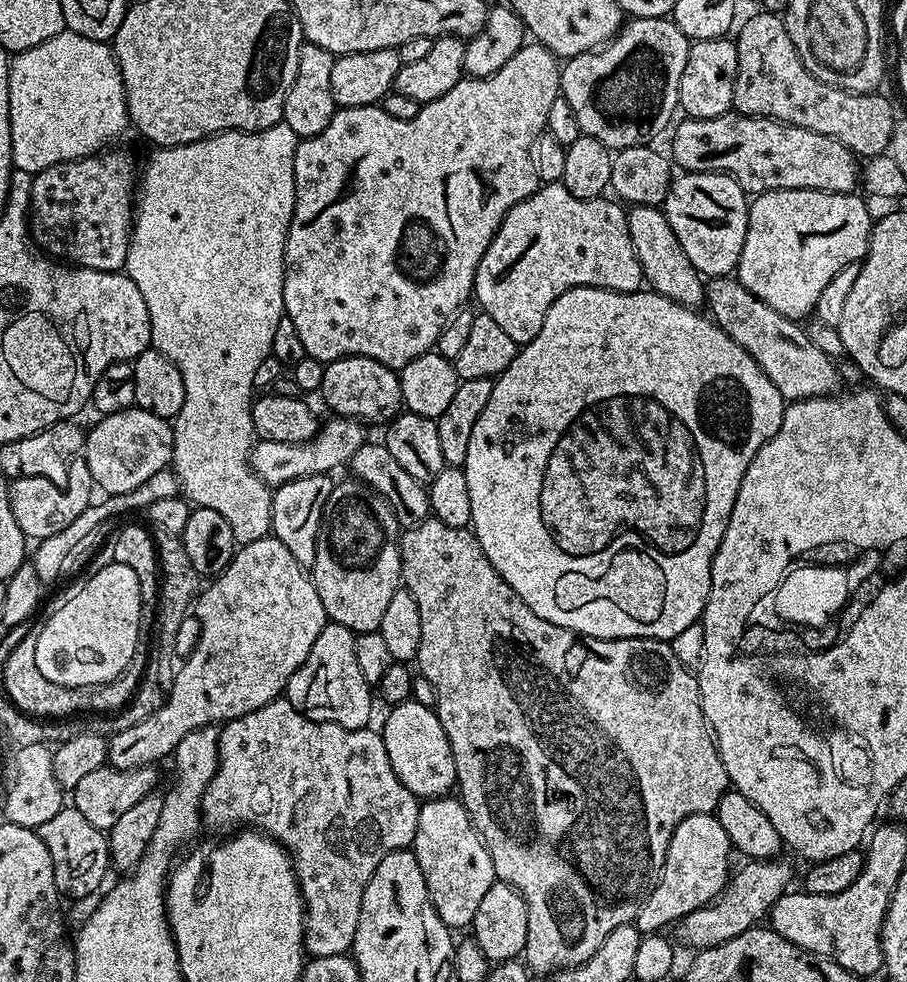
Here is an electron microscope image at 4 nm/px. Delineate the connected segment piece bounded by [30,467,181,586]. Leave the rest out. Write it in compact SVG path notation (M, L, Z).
M166 467L158 470L158 474L154 474L154 478L146 478L146 482L142 482L142 486L138 486L126 494L108 496L104 498L101 504L99 502L89 504L86 510L82 510L82 514L78 514L78 518L74 518L74 522L70 522L70 526L66 526L66 530L58 530L58 534L50 534L50 538L39 541L33 547L36 548L33 552L31 549L30 562L34 566L34 570L38 570L38 578L45 586L52 586L52 583L63 574L64 567L68 564L68 559L87 542L88 535L103 520L108 520L111 516L120 516L123 512L132 512L135 508L146 510L150 506L154 506L154 502L158 502L162 498L174 498L179 495L181 495L180 479L176 477L171 467Z

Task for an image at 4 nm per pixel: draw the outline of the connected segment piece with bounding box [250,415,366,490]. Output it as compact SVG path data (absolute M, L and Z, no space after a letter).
M333 415L332 420L324 420L320 431L314 434L312 440L291 444L290 442L270 442L257 439L252 445L250 463L254 474L263 484L275 490L281 484L294 482L294 478L303 476L322 476L335 473L335 468L340 468L351 461L352 456L366 443L365 425L359 420L351 420L345 416Z

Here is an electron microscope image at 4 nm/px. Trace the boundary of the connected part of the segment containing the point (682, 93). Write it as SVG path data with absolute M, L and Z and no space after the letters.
M719 36L689 43L686 70L682 70L682 82L678 82L679 111L693 120L729 115L733 111L732 99L737 74L738 50L731 39Z

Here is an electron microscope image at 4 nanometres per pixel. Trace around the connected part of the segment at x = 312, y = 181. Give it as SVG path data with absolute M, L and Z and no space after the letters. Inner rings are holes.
M528 42L525 43L524 47L518 50L518 54L514 54L514 58L510 58L510 62L506 62L506 66L502 66L502 70L498 70L498 74L460 79L454 86L454 90L446 90L446 94L442 94L442 98L434 98L434 102L420 105L418 114L414 114L414 118L410 118L409 120L406 118L390 118L390 114L386 114L383 107L375 104L371 104L370 106L354 106L353 108L337 107L336 112L330 118L330 126L326 126L326 130L322 130L322 134L305 136L297 143L296 153L294 154L296 201L294 202L294 214L292 215L290 226L288 227L286 250L284 251L284 314L290 318L290 322L294 322L294 330L298 330L298 339L302 342L305 356L313 356L315 360L325 362L337 360L343 356L365 356L366 358L374 358L378 362L382 362L388 368L399 370L407 366L410 362L414 362L414 358L418 358L422 354L426 354L435 349L438 334L442 334L442 330L448 325L449 320L451 320L455 312L461 311L461 309L467 305L464 303L470 300L470 297L473 295L474 278L478 270L478 262L482 262L482 254L486 254L486 250L490 246L490 242L494 238L498 226L504 221L505 214L518 202L530 198L530 194L534 194L542 183L542 177L536 173L536 164L532 161L532 147L535 146L536 139L538 139L540 135L542 137L545 135L548 127L546 117L550 114L550 106L554 103L554 98L561 96L561 67L561 61L550 49L544 48L535 42Z

